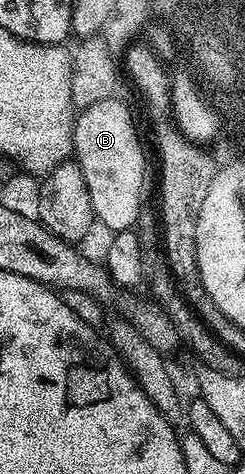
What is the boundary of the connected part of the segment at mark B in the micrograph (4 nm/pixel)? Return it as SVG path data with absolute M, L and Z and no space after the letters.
M116 100L99 101L79 110L72 126L74 160L86 179L95 220L113 231L137 224L140 200L144 197L144 149L131 111Z

